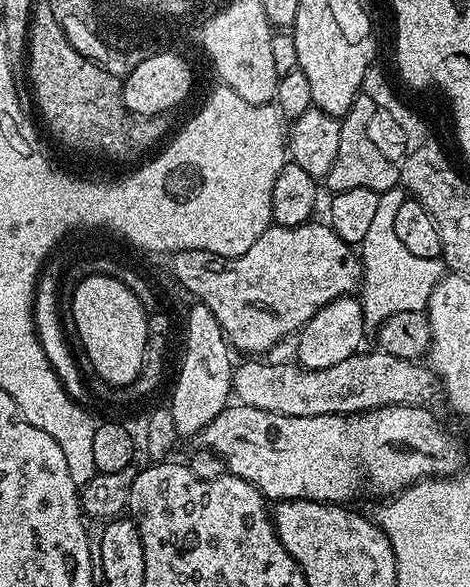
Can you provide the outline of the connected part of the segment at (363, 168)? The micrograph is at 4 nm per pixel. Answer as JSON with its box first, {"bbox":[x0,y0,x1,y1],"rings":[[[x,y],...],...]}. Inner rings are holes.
{"bbox":[326,95,401,193],"rings":[[[357,95],[354,105],[340,119],[340,136],[338,137],[338,157],[334,157],[334,165],[326,176],[329,192],[335,193],[346,189],[370,189],[381,193],[401,186],[400,168],[397,160],[391,159],[378,144],[372,140],[368,126],[372,118],[378,115],[376,102],[369,95]]]}

